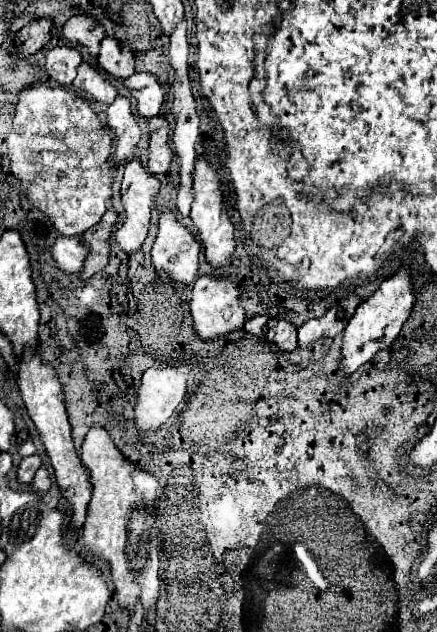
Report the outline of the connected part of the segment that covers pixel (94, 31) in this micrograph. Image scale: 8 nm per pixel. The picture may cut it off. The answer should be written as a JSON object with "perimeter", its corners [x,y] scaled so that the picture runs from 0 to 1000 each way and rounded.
{"perimeter":[[[167,25],[153,32],[153,38],[135,47],[140,60],[153,63],[158,70],[185,73],[195,82],[208,89],[222,89],[227,82],[227,66],[236,63],[236,44],[199,25]]]}

